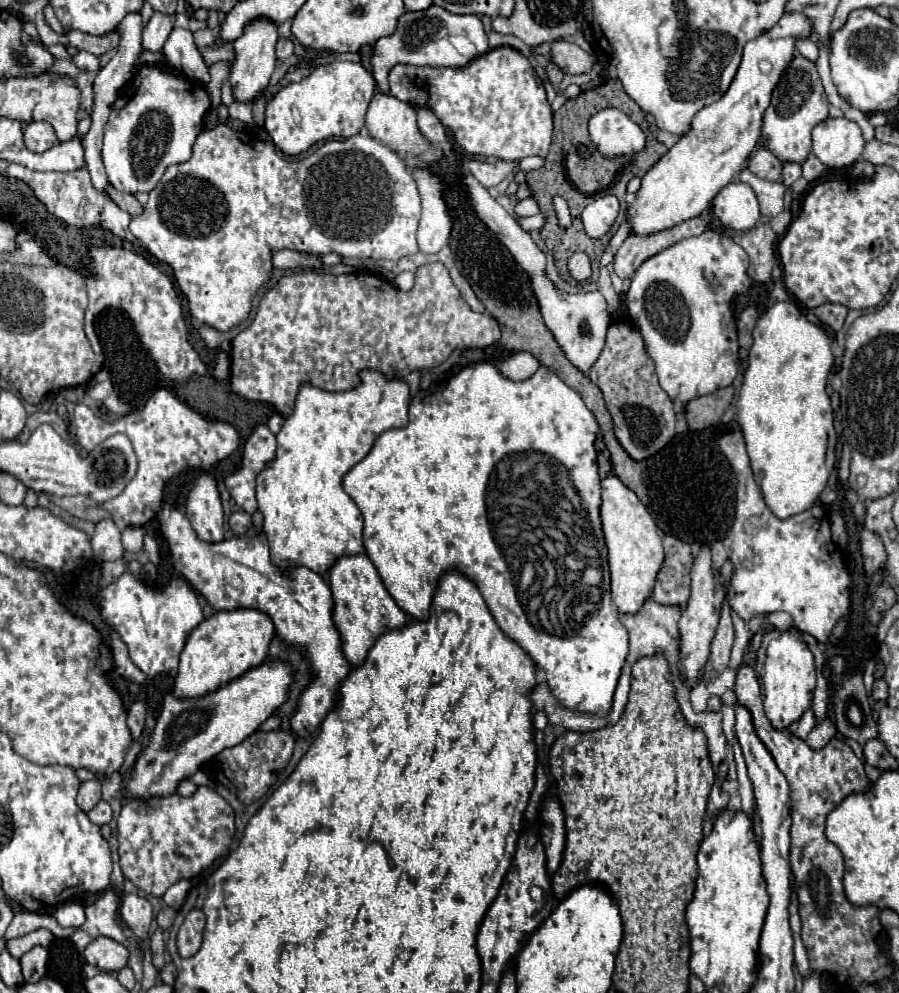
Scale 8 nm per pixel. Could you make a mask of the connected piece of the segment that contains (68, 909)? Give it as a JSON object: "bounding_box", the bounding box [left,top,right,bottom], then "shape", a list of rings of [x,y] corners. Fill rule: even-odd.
{"bounding_box":[55,903,85,927],"shape":[[[65,903],[55,909],[55,919],[61,927],[81,927],[85,923],[85,909],[79,903]]]}

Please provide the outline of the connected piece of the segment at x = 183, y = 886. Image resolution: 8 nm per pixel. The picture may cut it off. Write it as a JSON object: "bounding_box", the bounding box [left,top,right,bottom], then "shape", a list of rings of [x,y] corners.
{"bounding_box":[163,880,191,910],"shape":[[[181,880],[172,885],[163,896],[163,901],[170,907],[179,910],[185,902],[187,894],[191,889],[188,880]]]}

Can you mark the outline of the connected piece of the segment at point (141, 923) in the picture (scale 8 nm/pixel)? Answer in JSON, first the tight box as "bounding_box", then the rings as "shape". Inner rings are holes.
{"bounding_box":[121,895,153,939],"shape":[[[125,895],[121,903],[121,919],[127,923],[127,927],[141,939],[149,937],[149,925],[153,921],[153,909],[151,903],[139,895]]]}

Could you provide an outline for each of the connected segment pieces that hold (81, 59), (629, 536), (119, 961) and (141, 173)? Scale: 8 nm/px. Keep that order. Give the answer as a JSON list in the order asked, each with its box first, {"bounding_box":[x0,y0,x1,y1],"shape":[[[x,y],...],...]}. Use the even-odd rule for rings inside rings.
[{"bounding_box":[73,53,99,73],"shape":[[[77,53],[73,55],[73,63],[81,69],[81,71],[89,71],[89,73],[95,73],[99,69],[99,59],[91,53]]]},{"bounding_box":[601,473,663,613],"shape":[[[613,473],[601,479],[601,523],[609,551],[613,603],[619,613],[639,611],[641,603],[651,597],[655,575],[663,565],[663,543],[661,535],[657,533],[657,523],[647,507]]]},{"bounding_box":[83,937,129,971],"shape":[[[97,937],[85,947],[83,955],[89,965],[99,967],[101,971],[119,971],[125,967],[129,951],[109,937]]]},{"bounding_box":[101,65,211,193],"shape":[[[141,65],[141,69],[135,75],[133,87],[125,91],[111,107],[109,121],[105,125],[105,139],[101,149],[101,159],[105,163],[107,179],[109,183],[127,193],[149,193],[165,173],[165,169],[173,163],[183,163],[191,159],[193,145],[197,135],[203,131],[203,115],[211,107],[211,99],[201,83],[195,81],[195,85],[177,73],[169,73],[163,67],[157,65]]]}]

